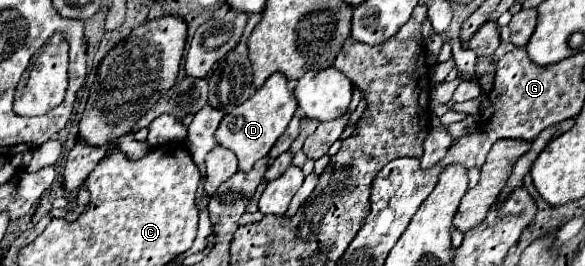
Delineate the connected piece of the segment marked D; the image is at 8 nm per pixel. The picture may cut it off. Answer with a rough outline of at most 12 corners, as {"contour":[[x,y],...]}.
{"contour":[[275,73],[223,117],[215,139],[239,171],[267,157],[297,109]]}

